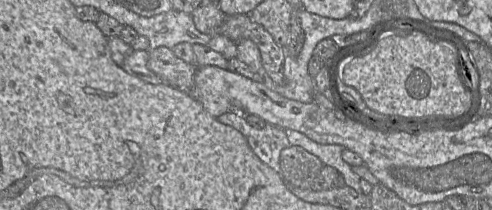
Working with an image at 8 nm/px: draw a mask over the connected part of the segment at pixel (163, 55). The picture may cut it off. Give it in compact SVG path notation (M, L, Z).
M170 48L149 50L147 67L170 86L183 91L192 91L194 88L197 65L178 58Z

